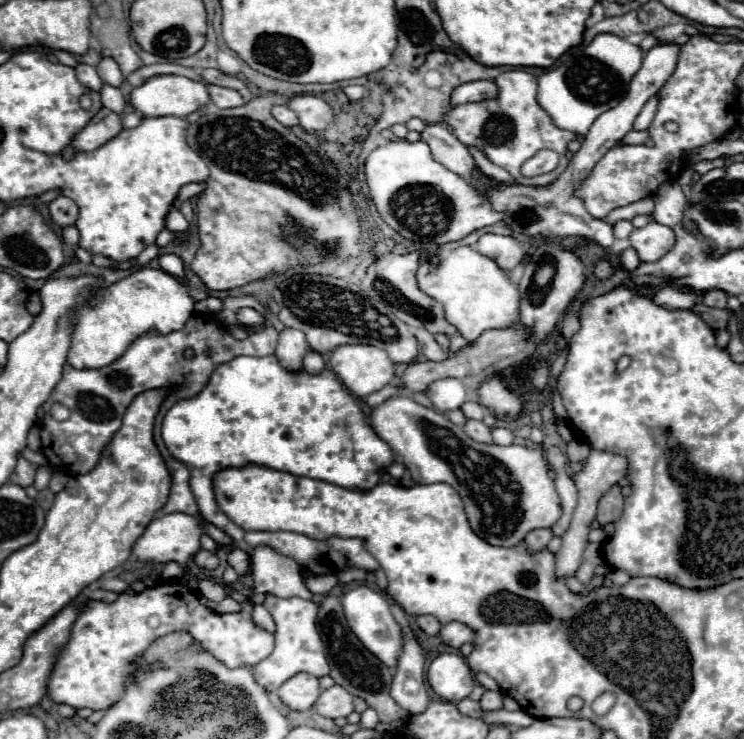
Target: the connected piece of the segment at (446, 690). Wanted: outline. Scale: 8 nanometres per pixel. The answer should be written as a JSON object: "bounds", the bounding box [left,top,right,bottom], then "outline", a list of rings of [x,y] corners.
{"bounds":[428,654,476,702],"outline":[[[440,654],[428,666],[428,684],[440,700],[460,702],[476,686],[474,674],[460,654]]]}

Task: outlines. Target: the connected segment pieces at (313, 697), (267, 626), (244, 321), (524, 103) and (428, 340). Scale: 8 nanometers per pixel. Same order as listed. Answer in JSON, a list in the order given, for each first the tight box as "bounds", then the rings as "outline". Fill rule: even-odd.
[{"bounds":[278,674,320,712],"outline":[[[296,674],[278,688],[282,704],[294,712],[306,712],[320,696],[318,678],[312,674]]]},{"bounds":[252,604,274,632],"outline":[[[256,604],[252,608],[252,622],[266,632],[274,632],[274,620],[270,618],[270,612],[262,604]]]},{"bounds":[236,308,264,326],"outline":[[[240,308],[236,312],[236,322],[240,326],[252,326],[252,324],[264,324],[264,318],[252,308]]]},{"bounds":[444,70,576,186],"outline":[[[508,70],[502,72],[495,79],[495,83],[498,86],[498,96],[496,98],[454,106],[446,114],[444,122],[454,128],[456,138],[466,146],[478,144],[482,140],[484,154],[490,158],[490,162],[494,162],[494,164],[502,166],[504,170],[508,170],[520,184],[526,184],[526,186],[550,184],[552,180],[556,180],[564,172],[564,168],[568,164],[568,158],[566,158],[568,148],[566,146],[568,146],[570,140],[576,138],[576,134],[566,132],[566,130],[558,130],[550,122],[550,116],[538,106],[538,102],[536,102],[538,80],[530,72],[526,72],[526,70]],[[514,122],[516,122],[516,136],[514,136]],[[538,148],[556,150],[560,154],[560,164],[556,166],[556,170],[552,170],[548,174],[526,178],[526,176],[522,176],[520,168],[528,158],[532,158],[538,152]]]},{"bounds":[414,330,448,362],"outline":[[[416,330],[414,334],[416,334],[416,340],[418,340],[418,344],[420,344],[422,354],[424,354],[428,360],[442,362],[442,360],[448,358],[448,354],[436,344],[436,340],[434,340],[434,336],[432,336],[430,332],[426,332],[426,330]]]}]

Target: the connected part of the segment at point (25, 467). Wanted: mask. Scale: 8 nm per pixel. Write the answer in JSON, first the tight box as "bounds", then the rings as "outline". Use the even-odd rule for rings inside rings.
{"bounds":[10,458,36,488],"outline":[[[20,458],[20,460],[18,460],[18,464],[16,464],[16,470],[14,470],[12,478],[10,478],[10,482],[12,482],[12,484],[16,484],[16,486],[28,488],[28,486],[32,486],[32,484],[34,484],[34,474],[36,474],[36,468],[34,468],[28,460]]]}

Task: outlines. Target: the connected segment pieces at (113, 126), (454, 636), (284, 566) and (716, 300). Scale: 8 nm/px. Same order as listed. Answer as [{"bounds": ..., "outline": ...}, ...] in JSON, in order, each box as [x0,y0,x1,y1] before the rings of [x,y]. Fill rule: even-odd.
[{"bounds":[72,108,122,152],"outline":[[[102,108],[74,138],[72,148],[76,152],[90,152],[112,140],[122,130],[120,116],[108,108]]]},{"bounds":[440,622,476,648],"outline":[[[448,622],[440,630],[440,638],[444,644],[448,644],[452,648],[460,648],[466,642],[474,642],[476,634],[470,626],[466,626],[462,622]]]},{"bounds":[250,546,312,598],"outline":[[[256,546],[250,550],[250,564],[256,592],[282,598],[312,598],[310,590],[304,586],[304,570],[296,560],[276,552],[270,546]]]},{"bounds":[702,290,728,308],"outline":[[[710,290],[702,294],[702,302],[712,308],[726,308],[726,300],[728,300],[728,294],[722,290]]]}]

